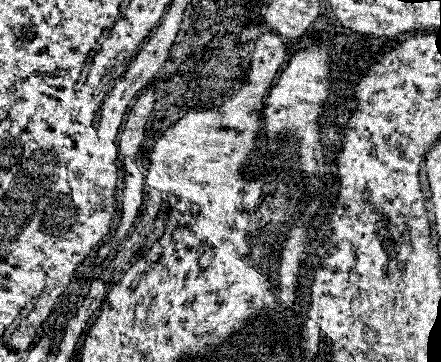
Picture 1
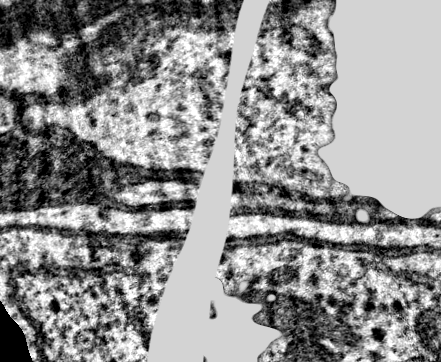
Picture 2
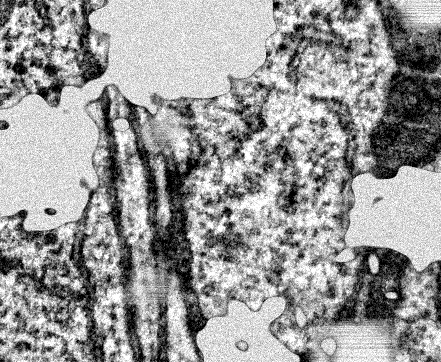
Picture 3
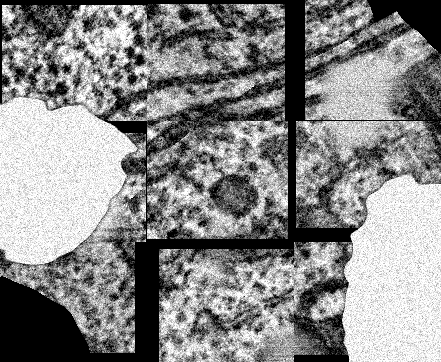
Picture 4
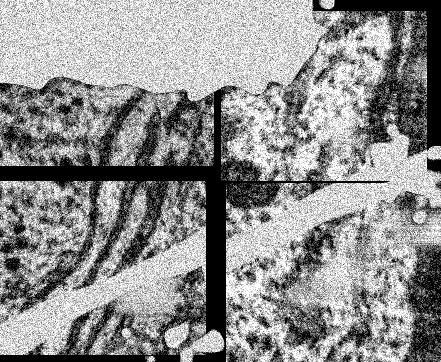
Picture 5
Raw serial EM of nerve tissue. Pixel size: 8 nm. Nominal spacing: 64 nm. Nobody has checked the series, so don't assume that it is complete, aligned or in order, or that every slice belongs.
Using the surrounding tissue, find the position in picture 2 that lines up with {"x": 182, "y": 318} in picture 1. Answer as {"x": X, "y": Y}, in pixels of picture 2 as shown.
{"x": 306, "y": 112}

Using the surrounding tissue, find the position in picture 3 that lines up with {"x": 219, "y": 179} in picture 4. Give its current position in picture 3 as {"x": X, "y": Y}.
{"x": 234, "y": 177}

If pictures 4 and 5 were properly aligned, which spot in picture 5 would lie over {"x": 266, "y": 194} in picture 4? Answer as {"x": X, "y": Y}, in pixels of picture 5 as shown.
{"x": 250, "y": 163}

